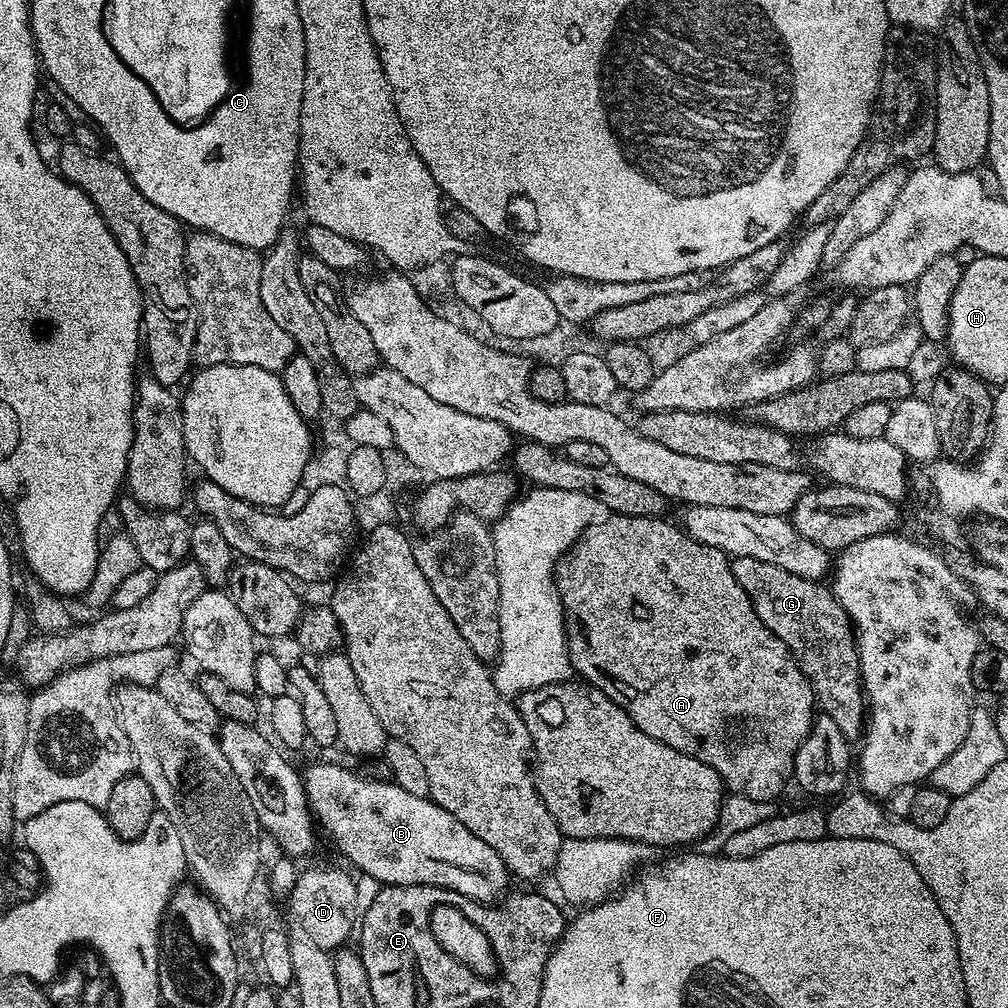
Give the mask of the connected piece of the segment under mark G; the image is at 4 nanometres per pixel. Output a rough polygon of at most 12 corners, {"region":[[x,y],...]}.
{"region":[[741,556],[760,621],[849,742],[866,724],[854,629],[823,583]]}

